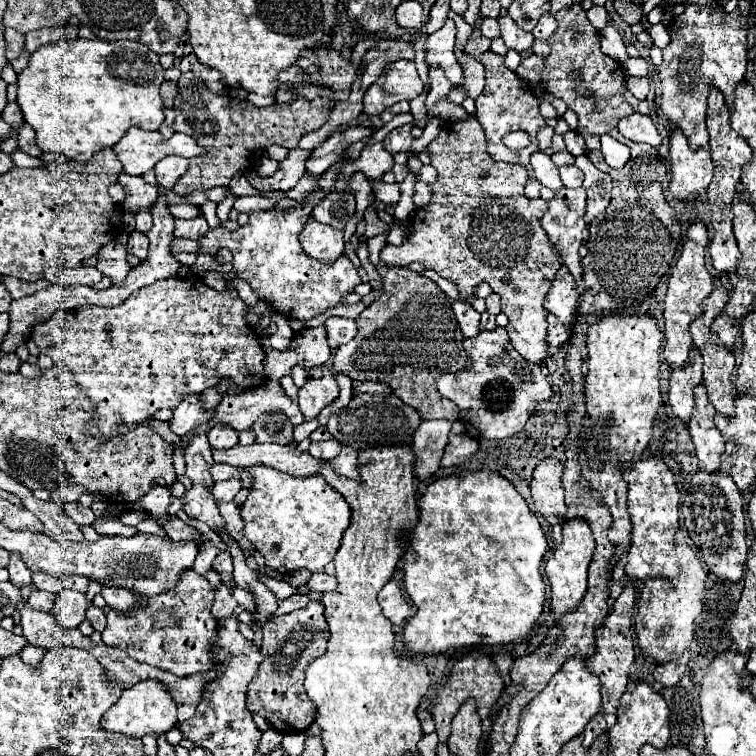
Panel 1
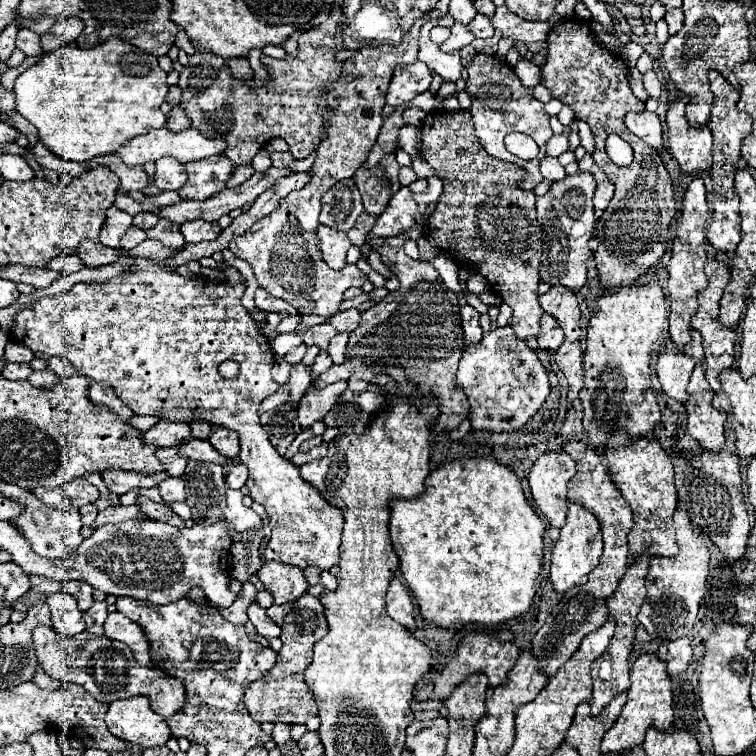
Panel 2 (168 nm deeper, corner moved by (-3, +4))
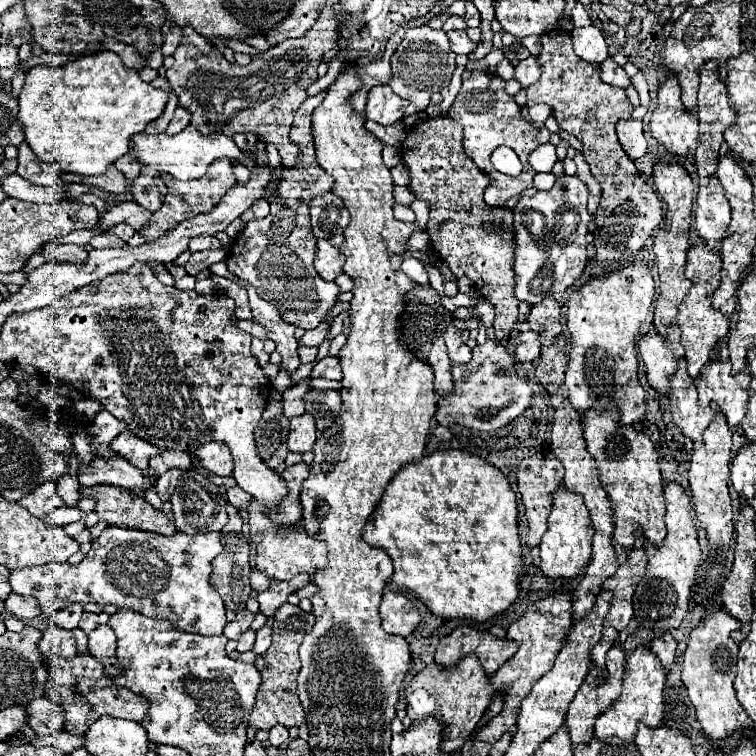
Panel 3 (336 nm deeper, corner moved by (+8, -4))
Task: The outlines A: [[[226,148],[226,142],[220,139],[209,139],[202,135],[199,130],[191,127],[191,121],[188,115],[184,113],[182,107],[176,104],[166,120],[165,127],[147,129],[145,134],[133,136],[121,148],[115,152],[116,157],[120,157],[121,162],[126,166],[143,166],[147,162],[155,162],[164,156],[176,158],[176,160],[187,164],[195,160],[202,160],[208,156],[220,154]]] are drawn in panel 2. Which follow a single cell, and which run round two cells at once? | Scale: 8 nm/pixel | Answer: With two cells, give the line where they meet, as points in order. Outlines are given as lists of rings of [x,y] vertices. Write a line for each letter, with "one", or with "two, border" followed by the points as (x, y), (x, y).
A: two, border (164, 127), (175, 132), (190, 127)

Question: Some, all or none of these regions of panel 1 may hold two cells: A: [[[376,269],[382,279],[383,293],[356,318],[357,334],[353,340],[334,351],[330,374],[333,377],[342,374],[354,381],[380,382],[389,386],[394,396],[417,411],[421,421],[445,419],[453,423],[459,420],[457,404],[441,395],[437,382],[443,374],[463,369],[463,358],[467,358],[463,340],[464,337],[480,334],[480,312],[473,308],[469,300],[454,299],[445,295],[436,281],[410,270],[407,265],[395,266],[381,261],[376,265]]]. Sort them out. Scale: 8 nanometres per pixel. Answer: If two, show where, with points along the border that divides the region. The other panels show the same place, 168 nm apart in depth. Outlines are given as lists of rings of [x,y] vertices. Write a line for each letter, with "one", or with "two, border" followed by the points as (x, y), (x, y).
A: two, border (454, 299), (452, 311), (463, 337)

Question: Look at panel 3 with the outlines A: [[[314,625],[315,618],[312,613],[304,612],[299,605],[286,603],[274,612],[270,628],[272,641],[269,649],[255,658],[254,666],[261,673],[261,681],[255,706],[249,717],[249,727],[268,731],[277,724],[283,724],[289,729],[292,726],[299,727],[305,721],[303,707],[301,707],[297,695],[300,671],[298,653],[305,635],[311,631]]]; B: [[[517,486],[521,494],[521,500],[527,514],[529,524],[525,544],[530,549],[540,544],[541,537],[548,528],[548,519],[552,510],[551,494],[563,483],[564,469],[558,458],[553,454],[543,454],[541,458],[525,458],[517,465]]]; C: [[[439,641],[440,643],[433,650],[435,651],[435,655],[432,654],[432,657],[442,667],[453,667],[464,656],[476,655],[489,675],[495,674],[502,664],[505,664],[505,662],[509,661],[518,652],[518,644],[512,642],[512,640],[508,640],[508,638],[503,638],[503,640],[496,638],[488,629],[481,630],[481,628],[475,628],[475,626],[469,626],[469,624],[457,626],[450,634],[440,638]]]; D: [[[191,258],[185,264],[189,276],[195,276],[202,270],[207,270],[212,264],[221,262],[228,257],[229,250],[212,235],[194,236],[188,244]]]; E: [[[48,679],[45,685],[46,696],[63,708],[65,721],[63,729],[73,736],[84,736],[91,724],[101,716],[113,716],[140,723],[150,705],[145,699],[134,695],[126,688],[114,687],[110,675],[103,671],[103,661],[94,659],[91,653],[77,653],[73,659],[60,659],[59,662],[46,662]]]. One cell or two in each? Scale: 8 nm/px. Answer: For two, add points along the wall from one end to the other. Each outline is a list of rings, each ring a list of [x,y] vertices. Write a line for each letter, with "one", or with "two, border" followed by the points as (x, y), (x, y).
A: one
B: one
C: one
D: two, border (222, 246), (207, 249), (192, 253)
E: one

